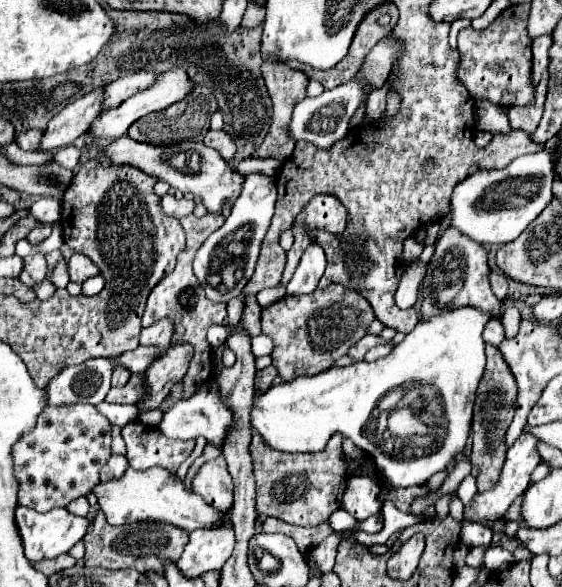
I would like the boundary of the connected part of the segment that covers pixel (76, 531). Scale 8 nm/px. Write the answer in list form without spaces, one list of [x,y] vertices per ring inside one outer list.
[[[18,505],[16,507],[16,525],[20,529],[24,553],[32,563],[42,561],[42,559],[52,559],[52,557],[58,557],[58,555],[70,551],[70,547],[74,547],[78,541],[82,541],[88,531],[88,519],[72,515],[64,507],[52,509],[48,513],[38,513],[34,509],[26,509],[26,507]]]

